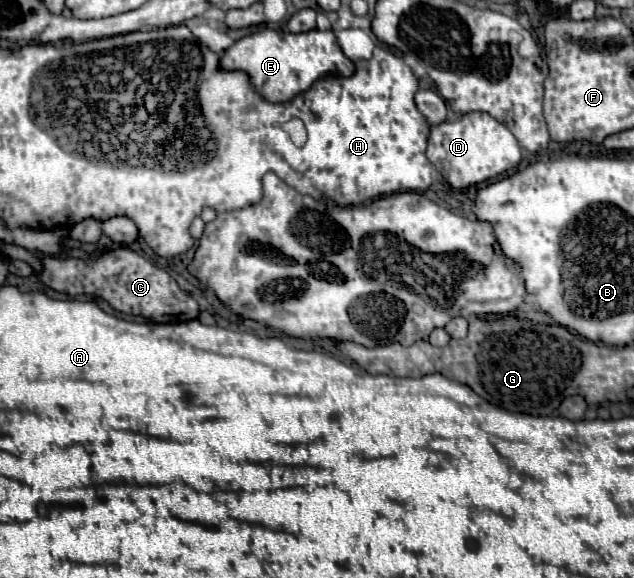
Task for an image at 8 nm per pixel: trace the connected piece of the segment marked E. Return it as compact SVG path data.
M261 29L235 41L221 53L219 69L243 71L251 77L251 87L271 103L283 103L291 97L307 91L317 79L325 75L349 77L355 67L337 47L333 31L307 31L307 33L285 33L273 29Z

